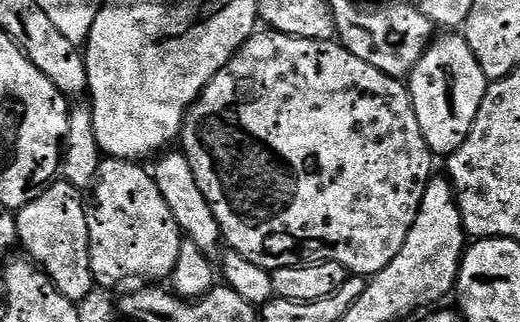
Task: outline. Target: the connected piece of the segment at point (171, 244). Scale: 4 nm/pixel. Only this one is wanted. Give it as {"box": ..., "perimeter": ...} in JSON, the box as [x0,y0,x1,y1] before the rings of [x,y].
{"box":[87,157,182,284],"perimeter":[[[111,157],[101,158],[100,168],[96,174],[96,181],[90,188],[90,198],[87,200],[88,208],[88,232],[90,233],[90,265],[92,266],[92,277],[97,284],[120,283],[123,279],[140,279],[136,281],[164,281],[171,276],[174,265],[178,265],[178,253],[182,242],[182,232],[174,221],[174,213],[170,213],[170,205],[166,205],[166,197],[158,189],[153,172],[143,171],[141,164],[127,159],[113,159]]]}

